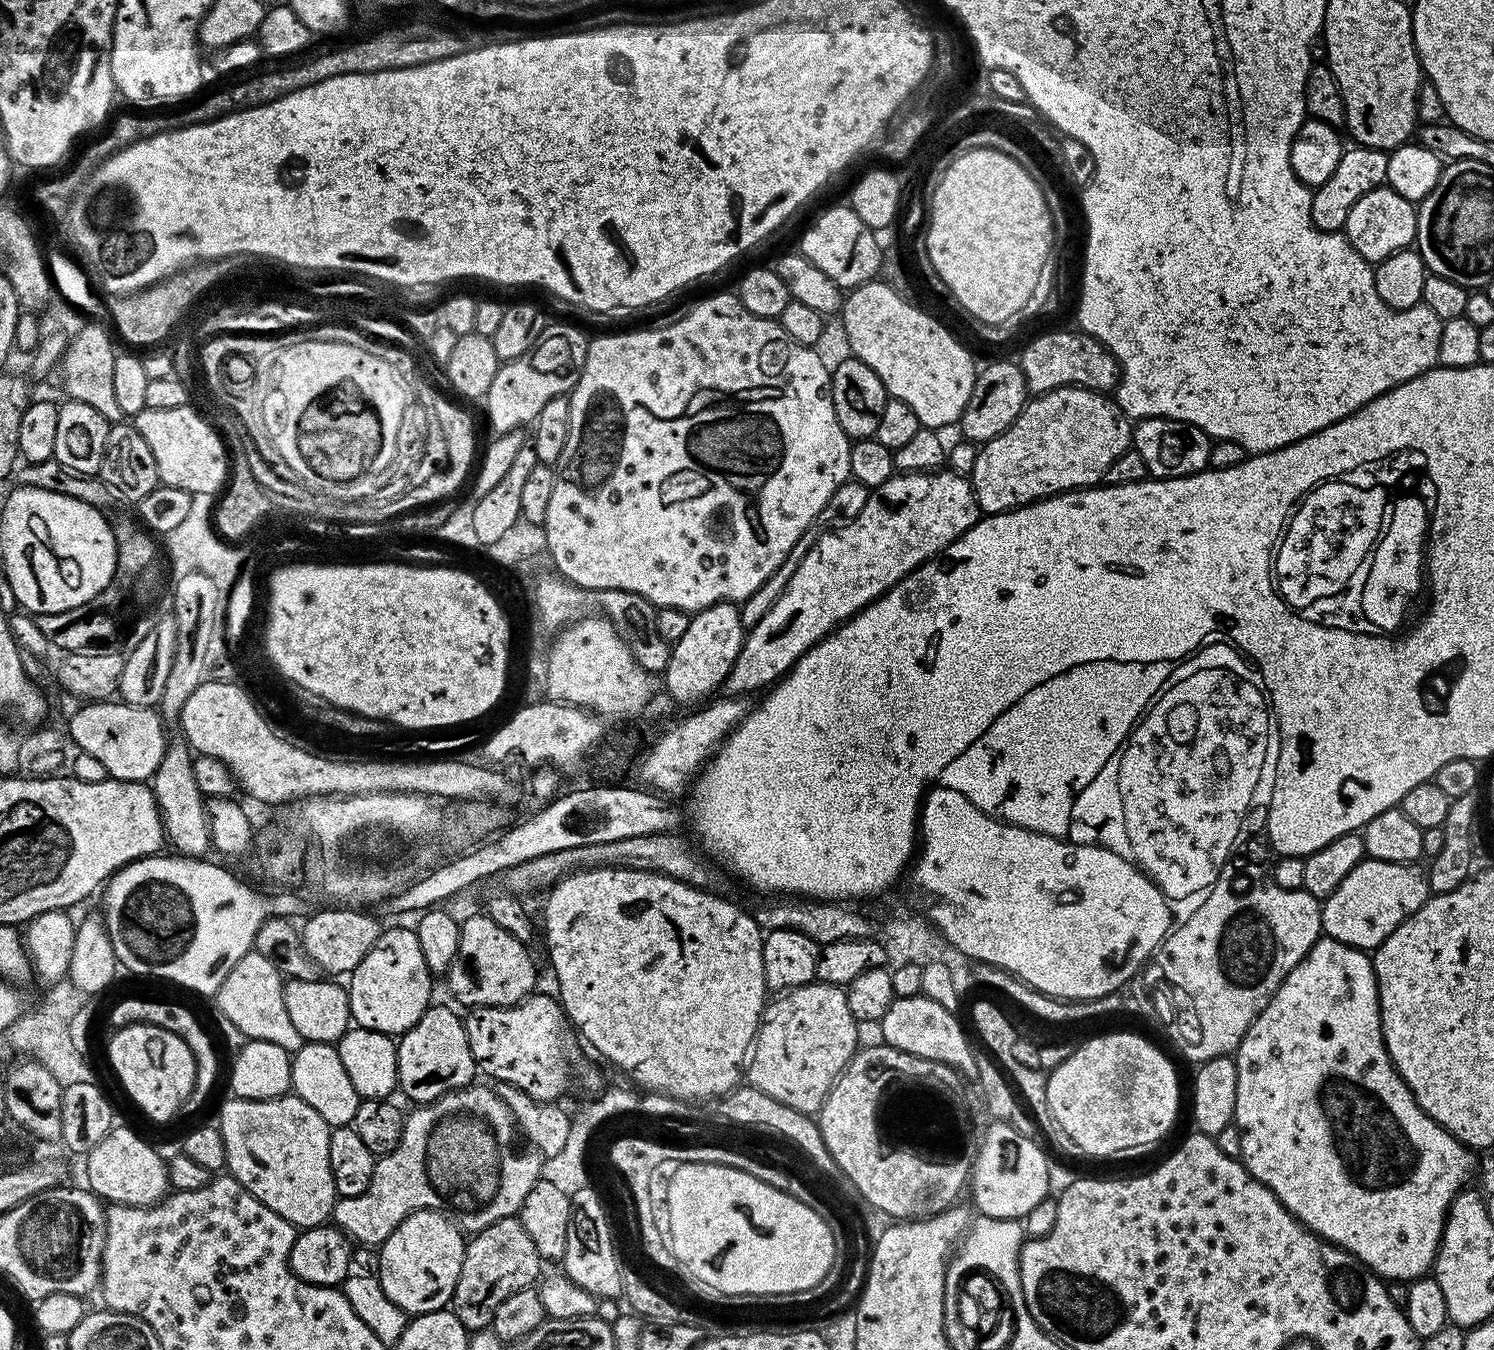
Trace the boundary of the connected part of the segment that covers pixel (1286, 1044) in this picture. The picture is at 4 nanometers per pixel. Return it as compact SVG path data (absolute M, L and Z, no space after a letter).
M1321 938L1286 974L1282 986L1278 986L1270 1002L1254 1018L1246 1030L1242 1042L1236 1047L1234 1059L1237 1066L1237 1104L1234 1123L1240 1128L1242 1163L1248 1173L1262 1182L1276 1195L1278 1202L1301 1224L1305 1224L1315 1236L1321 1236L1339 1248L1345 1248L1377 1276L1385 1281L1419 1280L1436 1263L1436 1252L1444 1233L1444 1218L1456 1193L1465 1187L1472 1172L1473 1153L1458 1138L1451 1136L1441 1124L1434 1122L1418 1106L1414 1094L1392 1065L1390 1054L1384 1045L1384 1031L1380 1021L1380 999L1376 975L1372 969L1372 956L1365 949L1355 948L1337 940Z

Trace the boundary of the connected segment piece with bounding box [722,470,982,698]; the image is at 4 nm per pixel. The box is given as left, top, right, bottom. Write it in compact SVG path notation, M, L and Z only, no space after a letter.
M951 470L934 472L905 472L893 474L882 486L871 489L868 493L866 507L862 514L841 528L821 531L812 541L806 558L794 570L790 582L786 582L786 590L762 614L762 618L753 628L747 629L744 645L730 670L730 674L722 685L723 691L732 698L747 697L747 692L760 692L772 687L777 680L783 678L792 667L819 640L824 640L835 628L848 623L863 608L870 606L880 596L895 586L902 578L906 578L918 566L928 560L934 560L950 546L970 526L981 519L982 513L969 477L960 476Z

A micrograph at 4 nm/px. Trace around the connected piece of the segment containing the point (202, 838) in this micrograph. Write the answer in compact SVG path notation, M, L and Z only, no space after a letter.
M177 738L176 741L169 743L164 749L164 757L158 766L155 776L150 781L150 787L156 801L160 807L160 817L164 820L164 835L169 845L173 844L175 851L181 857L204 858L209 855L212 843L211 830L208 822L208 809L206 807L206 797L200 793L198 782L194 778L194 756L190 748L183 739Z

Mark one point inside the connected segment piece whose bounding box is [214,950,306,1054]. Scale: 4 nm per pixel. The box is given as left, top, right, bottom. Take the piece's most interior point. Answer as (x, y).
(252, 996)

